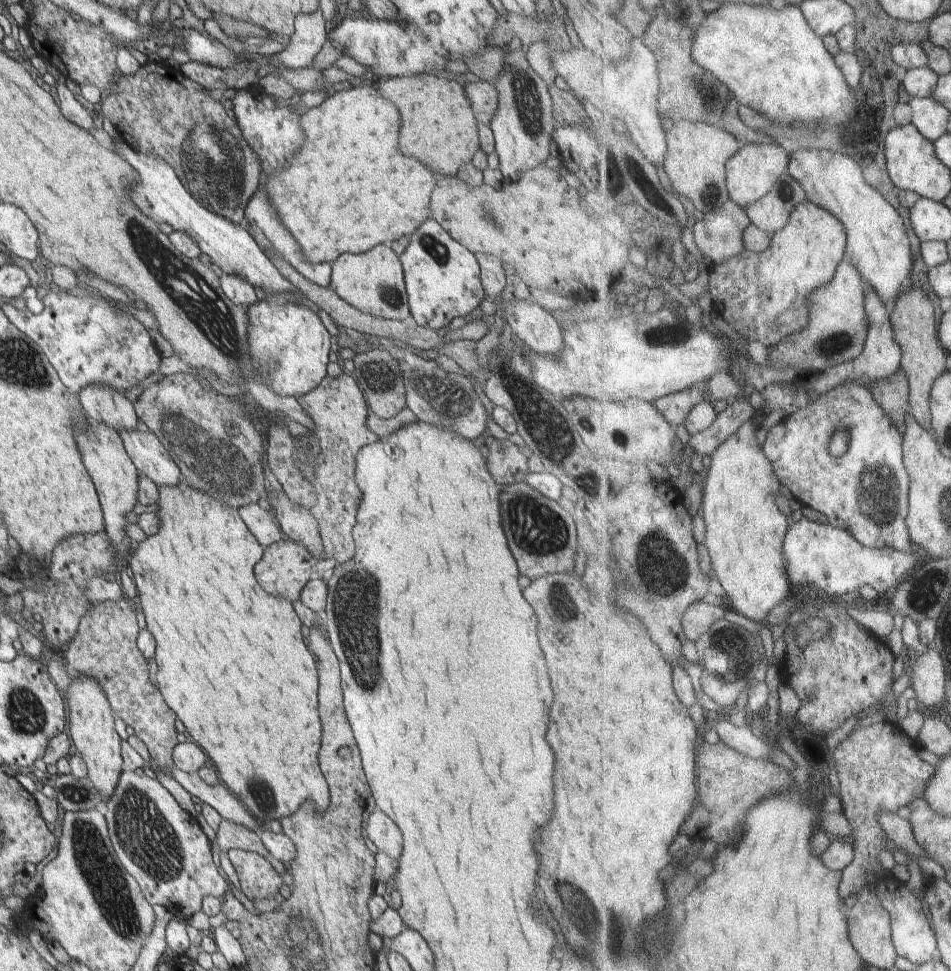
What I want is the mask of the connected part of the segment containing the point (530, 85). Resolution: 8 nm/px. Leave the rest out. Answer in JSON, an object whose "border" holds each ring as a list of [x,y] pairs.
{"border":[[[525,50],[504,53],[505,63],[496,85],[499,94],[499,107],[493,121],[488,124],[495,138],[495,152],[498,155],[499,169],[506,181],[516,182],[522,174],[531,171],[540,165],[546,164],[550,156],[550,141],[554,117],[552,117],[552,99],[547,84],[534,72],[526,60]]]}

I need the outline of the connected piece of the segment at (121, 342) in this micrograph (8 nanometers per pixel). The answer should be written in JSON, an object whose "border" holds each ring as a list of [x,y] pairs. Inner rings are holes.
{"border":[[[77,285],[71,291],[54,287],[42,302],[44,309],[38,315],[7,303],[1,309],[18,330],[37,344],[73,394],[93,384],[108,385],[124,393],[158,370],[162,356],[156,352],[147,328],[105,299]]]}

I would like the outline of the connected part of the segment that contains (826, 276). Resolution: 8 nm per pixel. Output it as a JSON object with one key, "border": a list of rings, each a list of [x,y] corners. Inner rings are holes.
{"border":[[[808,200],[798,205],[786,228],[775,233],[772,246],[757,253],[746,249],[742,254],[711,266],[710,290],[718,304],[718,310],[742,336],[754,339],[766,346],[777,345],[792,333],[802,332],[811,323],[812,309],[809,305],[811,294],[821,286],[832,282],[839,273],[840,265],[847,258],[849,230],[839,216],[831,210]]]}

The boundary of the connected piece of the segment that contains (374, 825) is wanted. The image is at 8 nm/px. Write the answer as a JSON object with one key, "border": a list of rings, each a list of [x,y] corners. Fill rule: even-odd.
{"border":[[[376,808],[366,820],[365,839],[374,845],[379,852],[384,852],[392,858],[400,858],[402,852],[402,832],[395,822]]]}

